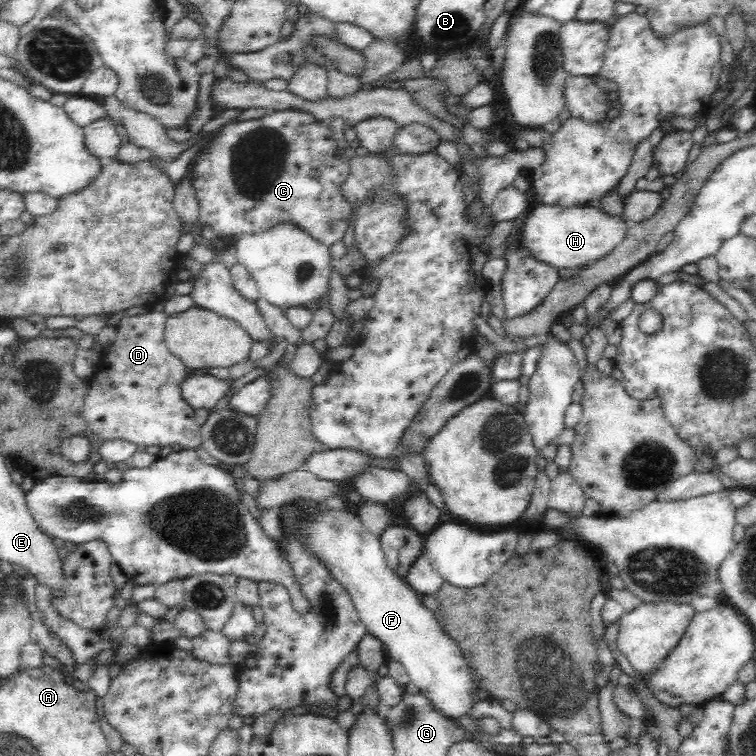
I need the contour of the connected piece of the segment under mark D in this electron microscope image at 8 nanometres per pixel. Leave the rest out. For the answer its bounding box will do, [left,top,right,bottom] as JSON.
[82,309,202,450]

